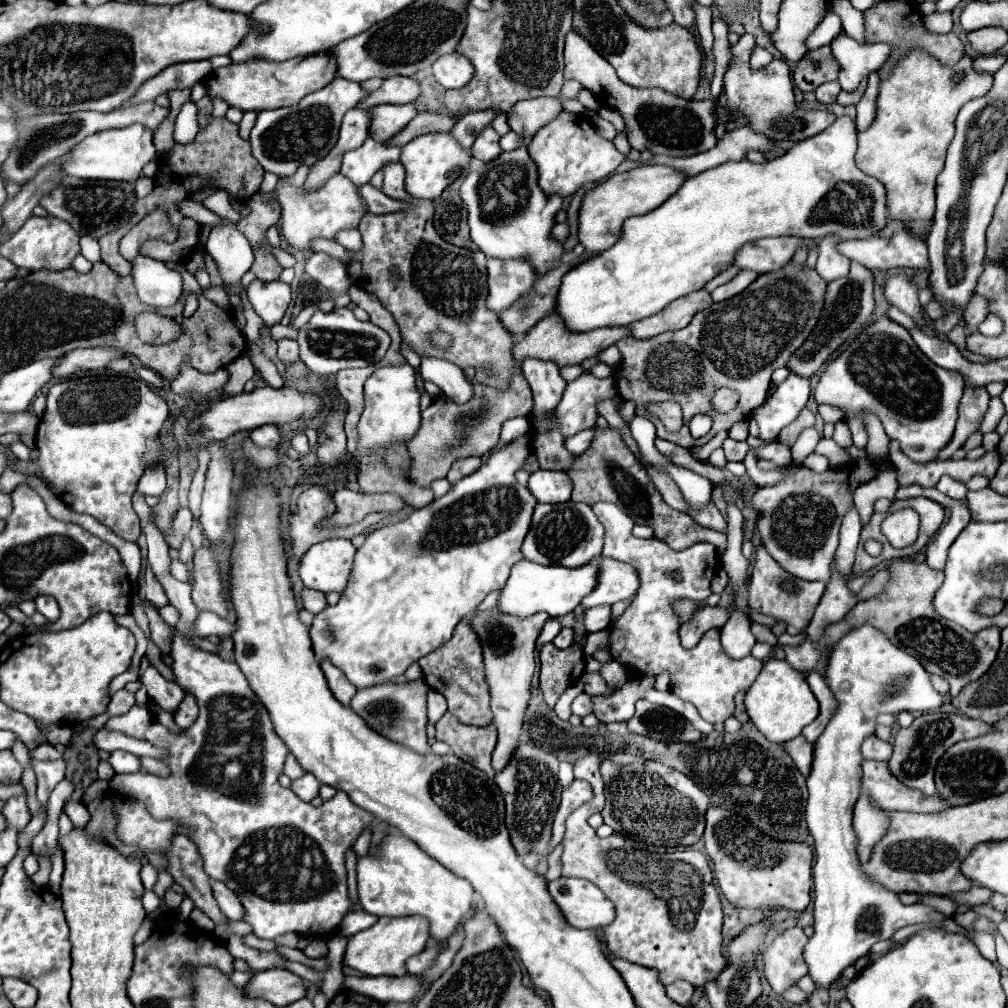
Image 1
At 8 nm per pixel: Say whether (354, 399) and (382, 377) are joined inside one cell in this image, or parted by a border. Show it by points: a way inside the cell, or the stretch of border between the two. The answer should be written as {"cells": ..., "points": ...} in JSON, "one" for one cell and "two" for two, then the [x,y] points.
{"cells":"two","points":[[358,454],[358,425],[361,414],[364,410],[364,385],[367,381],[367,378],[369,378],[369,376],[371,376],[371,374],[374,371]]}

